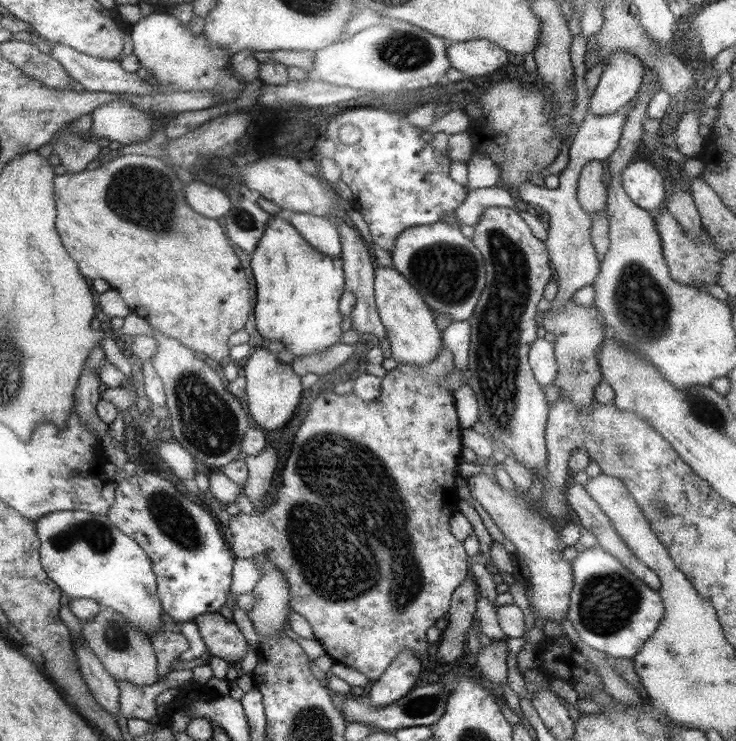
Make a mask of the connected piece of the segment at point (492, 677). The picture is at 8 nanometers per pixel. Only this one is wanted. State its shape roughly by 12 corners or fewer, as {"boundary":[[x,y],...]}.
{"boundary":[[503,640],[481,646],[475,665],[501,688],[507,674]]}

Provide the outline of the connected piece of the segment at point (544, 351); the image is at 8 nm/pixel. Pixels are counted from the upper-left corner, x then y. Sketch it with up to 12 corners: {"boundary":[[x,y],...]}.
{"boundary":[[536,338],[528,350],[535,382],[548,387],[556,376],[553,344]]}

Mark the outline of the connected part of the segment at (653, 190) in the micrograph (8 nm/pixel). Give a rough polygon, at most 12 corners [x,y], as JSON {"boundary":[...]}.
{"boundary":[[631,161],[621,186],[639,208],[654,213],[665,198],[651,163]]}

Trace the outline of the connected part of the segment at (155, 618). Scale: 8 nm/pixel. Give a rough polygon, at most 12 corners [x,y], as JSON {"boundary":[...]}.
{"boundary":[[105,515],[35,521],[40,565],[73,599],[161,628],[149,557]]}

